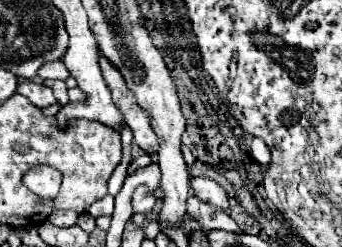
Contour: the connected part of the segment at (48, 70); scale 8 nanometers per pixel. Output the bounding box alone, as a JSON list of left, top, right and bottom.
[39,61,69,81]

